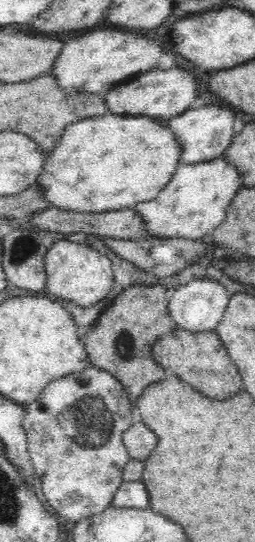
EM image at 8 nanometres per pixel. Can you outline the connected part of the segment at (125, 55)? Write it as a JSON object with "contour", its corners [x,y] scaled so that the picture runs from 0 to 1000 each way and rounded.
{"contour":[[[388,54],[388,57],[365,57],[310,72],[263,76],[200,124],[200,138],[208,138],[216,153],[231,153],[227,161],[239,162],[239,168],[263,175],[278,175],[290,166],[306,172],[408,175],[455,155],[600,127],[608,116],[620,116],[624,105],[631,105],[631,79],[616,79],[612,72],[545,68],[545,65],[514,65],[514,61],[482,61],[482,57],[435,57],[435,54],[396,57]]]}

